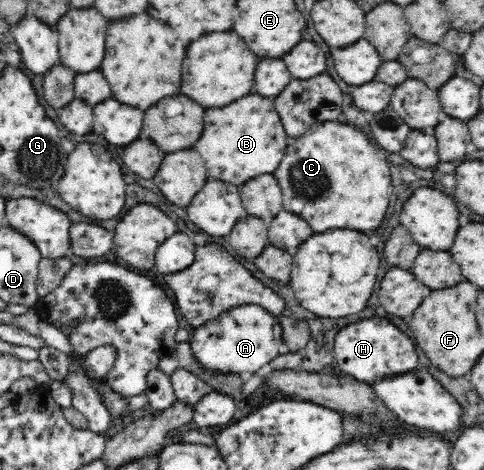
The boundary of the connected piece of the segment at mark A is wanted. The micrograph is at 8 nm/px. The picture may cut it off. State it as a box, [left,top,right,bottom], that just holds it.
[190,304,282,377]

